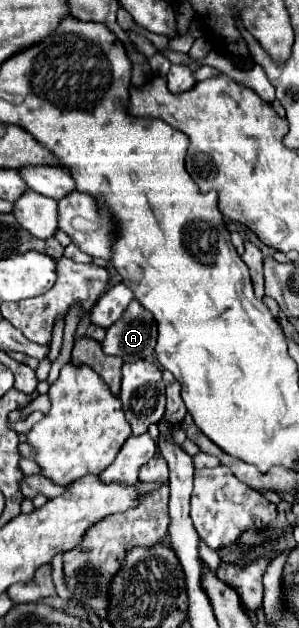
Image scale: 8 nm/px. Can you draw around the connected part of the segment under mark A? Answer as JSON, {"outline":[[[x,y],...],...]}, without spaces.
{"outline":[[[136,299],[124,311],[124,317],[116,321],[102,343],[106,355],[118,355],[124,361],[138,361],[154,355],[156,345],[156,321]]]}

